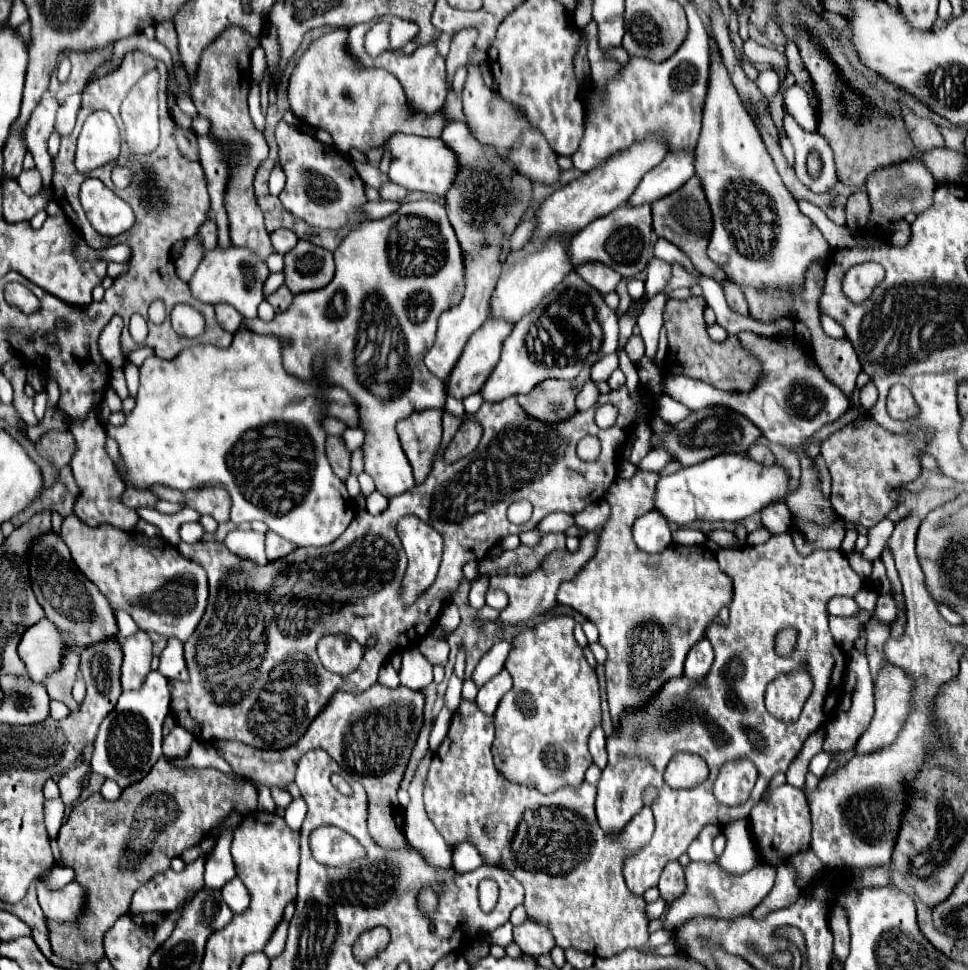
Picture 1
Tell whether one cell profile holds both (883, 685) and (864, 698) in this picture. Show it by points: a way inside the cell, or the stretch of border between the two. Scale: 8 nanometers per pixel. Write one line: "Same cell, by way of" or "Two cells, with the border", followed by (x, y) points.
Two cells, with the border (855, 745), (858, 742), (860, 735), (868, 728), (868, 725), (870, 724), (872, 717), (874, 716), (875, 707), (873, 683)

